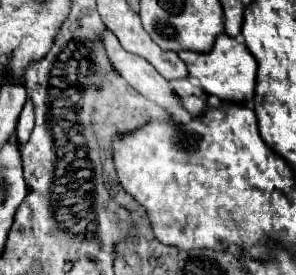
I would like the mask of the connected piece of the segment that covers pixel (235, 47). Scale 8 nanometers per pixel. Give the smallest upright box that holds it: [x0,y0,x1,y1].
[178,34,256,104]

